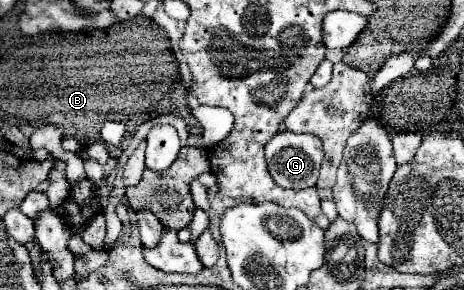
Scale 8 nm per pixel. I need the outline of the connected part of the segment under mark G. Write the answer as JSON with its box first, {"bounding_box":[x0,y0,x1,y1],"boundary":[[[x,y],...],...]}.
{"bounding_box":[266,133,322,189],"boundary":[[[278,133],[274,135],[266,147],[266,163],[274,183],[282,189],[306,189],[316,187],[320,163],[322,163],[322,141],[316,135],[296,135],[296,133]]]}

